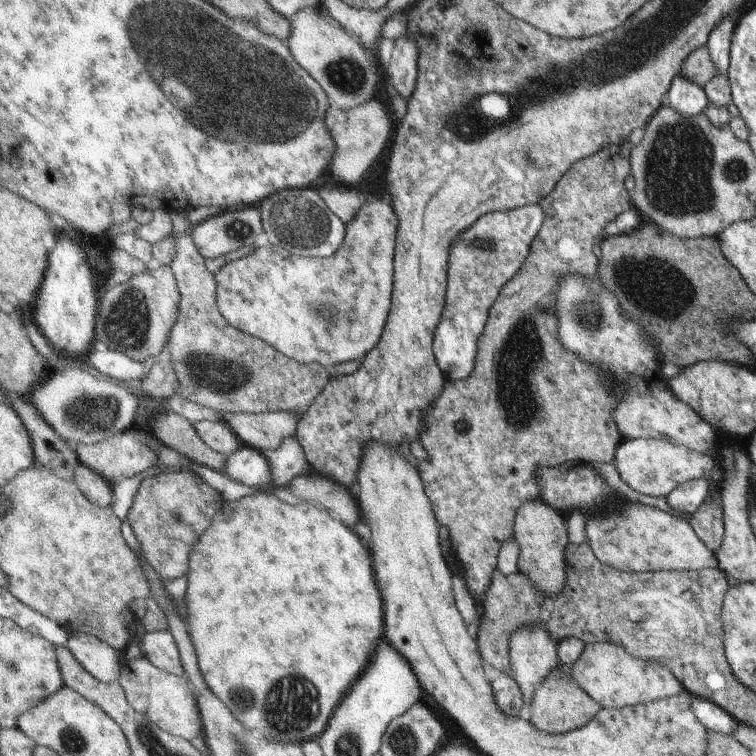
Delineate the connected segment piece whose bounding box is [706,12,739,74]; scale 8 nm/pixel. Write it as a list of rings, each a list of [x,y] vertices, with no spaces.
[[[738,12],[736,15],[728,15],[723,22],[716,24],[716,28],[710,32],[706,46],[709,50],[709,55],[713,60],[713,64],[719,70],[718,73],[726,74],[729,69],[729,52],[731,49],[731,38],[735,23],[737,21]]]

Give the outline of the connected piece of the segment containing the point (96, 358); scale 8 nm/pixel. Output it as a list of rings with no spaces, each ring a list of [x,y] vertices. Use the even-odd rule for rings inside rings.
[[[108,349],[107,351],[93,350],[86,359],[88,363],[98,369],[102,374],[119,381],[134,382],[142,381],[146,376],[145,362],[132,358],[128,353]]]

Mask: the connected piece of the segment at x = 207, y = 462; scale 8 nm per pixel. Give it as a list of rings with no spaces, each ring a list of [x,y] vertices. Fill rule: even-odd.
[[[164,410],[151,420],[153,422],[150,428],[153,434],[168,447],[179,450],[189,456],[193,462],[216,471],[224,472],[227,468],[230,455],[215,451],[207,442],[204,442],[195,424],[192,424],[188,418],[173,411]]]

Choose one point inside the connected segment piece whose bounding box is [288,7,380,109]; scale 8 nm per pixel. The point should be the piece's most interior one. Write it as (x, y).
(336, 61)

